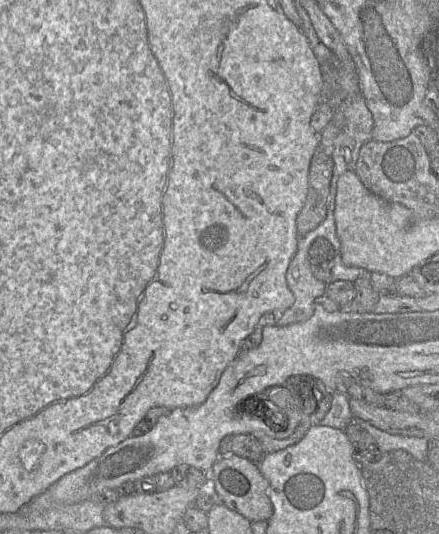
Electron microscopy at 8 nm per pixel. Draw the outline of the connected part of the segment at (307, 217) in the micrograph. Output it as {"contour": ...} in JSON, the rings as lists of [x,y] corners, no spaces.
{"contour":[[[319,144],[310,163],[306,201],[296,220],[298,240],[326,218],[333,168],[332,157],[326,155]]]}

